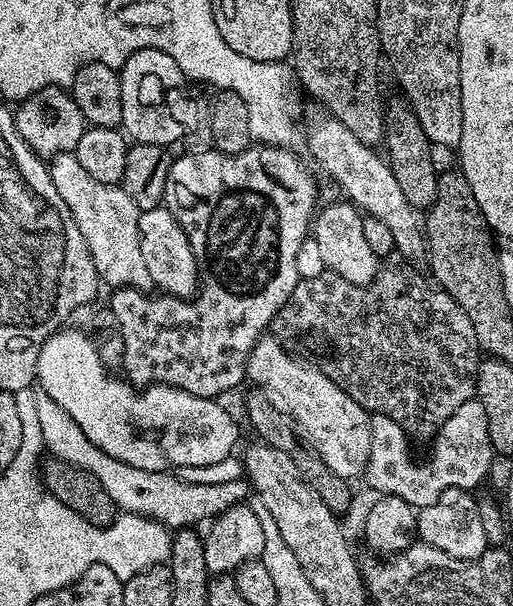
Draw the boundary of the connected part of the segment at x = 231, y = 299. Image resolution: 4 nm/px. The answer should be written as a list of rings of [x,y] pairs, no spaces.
[[[251,144],[247,148],[245,157],[241,154],[221,154],[218,150],[207,148],[193,152],[182,152],[175,157],[170,164],[168,172],[168,184],[164,184],[166,193],[164,205],[172,212],[172,216],[178,222],[180,228],[186,233],[188,244],[198,261],[200,285],[198,293],[193,298],[174,298],[171,294],[161,292],[147,292],[134,290],[130,286],[124,286],[113,291],[114,294],[108,302],[108,309],[116,316],[116,324],[120,328],[120,336],[124,336],[124,360],[120,370],[131,386],[145,388],[147,386],[175,386],[184,392],[192,392],[192,396],[217,399],[218,394],[226,394],[229,390],[237,388],[241,382],[247,381],[246,365],[252,348],[264,335],[270,326],[270,321],[277,319],[282,313],[282,306],[292,296],[296,284],[300,281],[298,274],[298,257],[302,254],[302,241],[307,241],[312,230],[312,219],[316,214],[318,202],[318,188],[314,184],[314,178],[306,171],[306,166],[293,154],[293,149],[281,146],[267,146],[265,144]]]

